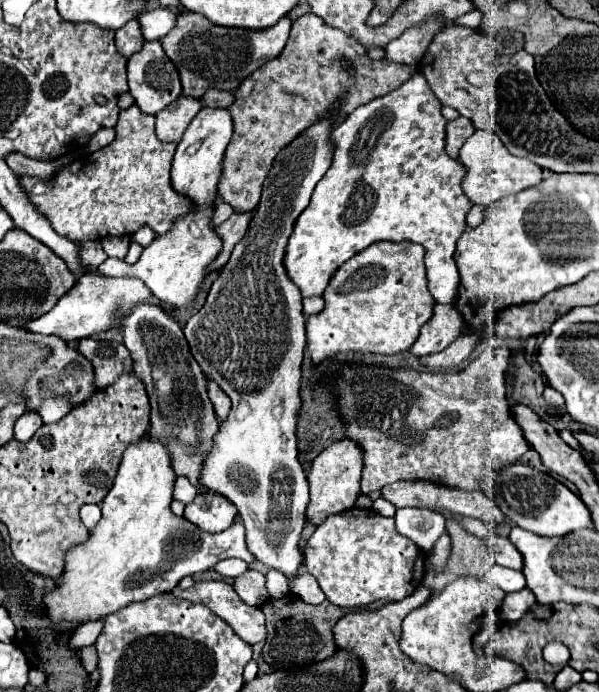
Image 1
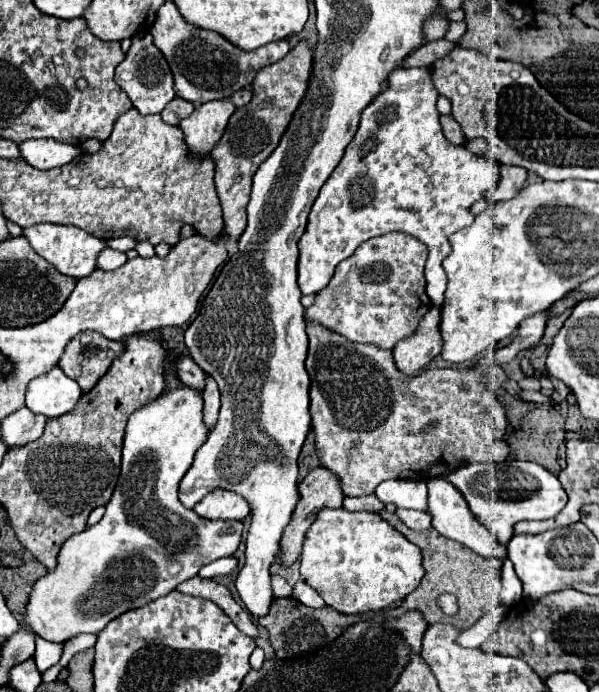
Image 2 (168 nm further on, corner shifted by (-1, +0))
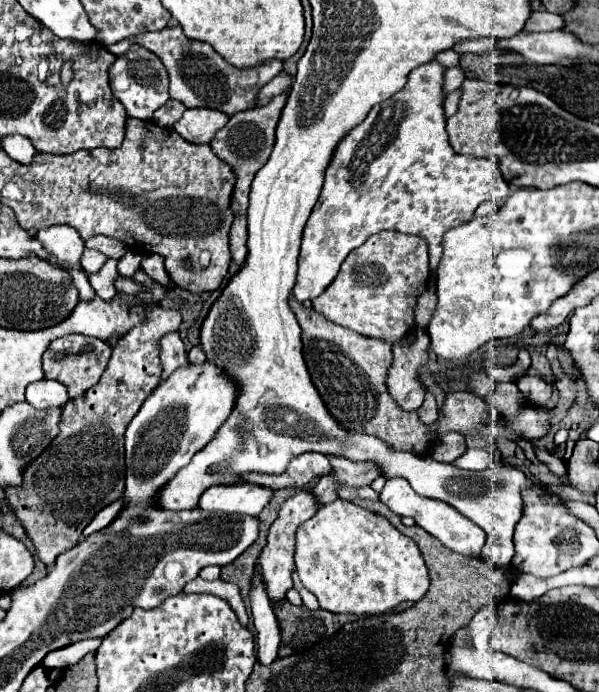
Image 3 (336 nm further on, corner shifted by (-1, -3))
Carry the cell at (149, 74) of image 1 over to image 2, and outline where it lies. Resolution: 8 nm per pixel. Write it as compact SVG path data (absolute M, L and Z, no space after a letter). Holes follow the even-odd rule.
M140 32L132 36L132 46L126 58L116 66L116 82L132 100L132 106L140 114L158 114L164 106L176 96L174 94L174 78L164 54L154 46L150 32Z

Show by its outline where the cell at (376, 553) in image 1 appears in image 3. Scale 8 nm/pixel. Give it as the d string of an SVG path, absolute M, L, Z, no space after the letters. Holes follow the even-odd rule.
M332 501L322 505L312 519L304 521L296 531L296 573L302 585L316 595L322 609L330 613L376 615L386 613L402 601L420 601L430 585L428 569L418 551L418 545L394 529L386 517L366 511L350 501Z

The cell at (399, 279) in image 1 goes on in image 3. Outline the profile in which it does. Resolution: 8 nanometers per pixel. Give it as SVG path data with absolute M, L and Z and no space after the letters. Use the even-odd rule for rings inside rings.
M382 231L364 245L356 247L342 263L336 281L312 301L314 309L330 321L348 327L360 335L386 343L396 343L414 331L414 305L418 295L428 287L428 243L418 235Z

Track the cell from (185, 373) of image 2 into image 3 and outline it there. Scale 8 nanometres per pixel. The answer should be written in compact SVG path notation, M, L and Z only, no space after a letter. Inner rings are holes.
M178 331L168 333L160 339L160 363L162 363L162 379L174 373L180 365L188 363L188 355L184 351L184 343L178 335Z

